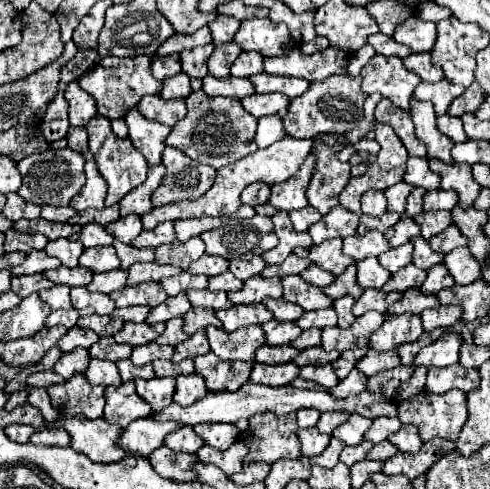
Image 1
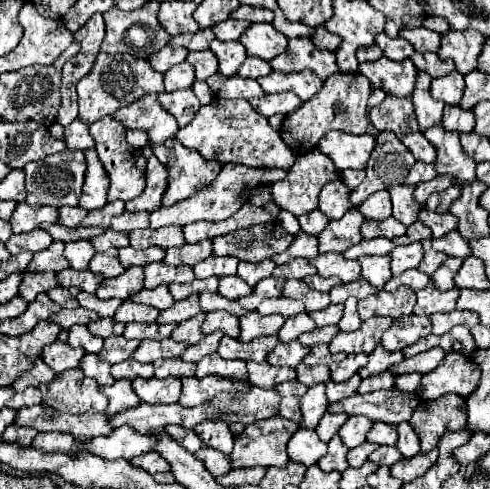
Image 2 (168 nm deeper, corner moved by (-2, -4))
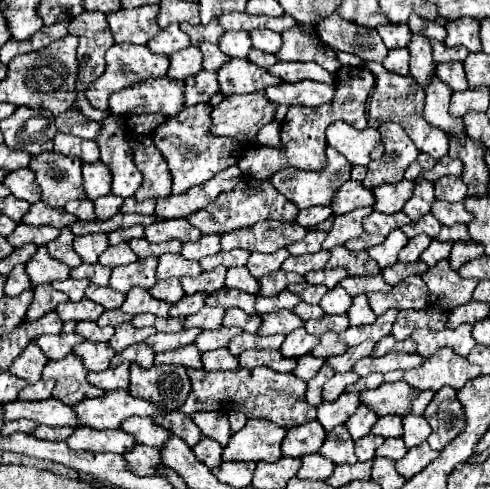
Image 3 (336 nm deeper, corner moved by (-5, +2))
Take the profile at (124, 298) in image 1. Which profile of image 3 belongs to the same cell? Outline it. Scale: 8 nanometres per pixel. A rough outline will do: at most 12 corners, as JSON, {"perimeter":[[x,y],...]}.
{"perimeter":[[160,280],[148,290],[154,298],[178,302],[184,296],[180,280]]}

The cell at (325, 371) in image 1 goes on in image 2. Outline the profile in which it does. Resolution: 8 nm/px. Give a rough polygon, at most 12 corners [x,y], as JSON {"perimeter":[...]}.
{"perimeter":[[299,364],[297,380],[305,386],[327,384],[329,366]]}

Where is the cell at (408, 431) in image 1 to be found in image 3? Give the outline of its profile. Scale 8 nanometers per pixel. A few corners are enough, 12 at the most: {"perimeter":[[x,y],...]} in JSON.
{"perimeter":[[408,414],[404,422],[406,448],[418,446],[430,436],[424,416]]}

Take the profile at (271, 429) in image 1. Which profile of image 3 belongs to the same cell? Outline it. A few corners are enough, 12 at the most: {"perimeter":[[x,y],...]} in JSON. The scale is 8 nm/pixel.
{"perimeter":[[248,420],[230,436],[222,460],[282,458],[286,428]]}

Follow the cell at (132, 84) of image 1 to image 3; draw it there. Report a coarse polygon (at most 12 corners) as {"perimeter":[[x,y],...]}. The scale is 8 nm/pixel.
{"perimeter":[[114,44],[106,72],[90,84],[92,106],[108,96],[168,72],[168,56],[148,46]]}

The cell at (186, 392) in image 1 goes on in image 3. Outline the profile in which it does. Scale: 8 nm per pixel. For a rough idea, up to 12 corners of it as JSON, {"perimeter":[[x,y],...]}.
{"perimeter":[[272,368],[188,370],[182,412],[240,411],[294,428],[316,418],[304,380]]}

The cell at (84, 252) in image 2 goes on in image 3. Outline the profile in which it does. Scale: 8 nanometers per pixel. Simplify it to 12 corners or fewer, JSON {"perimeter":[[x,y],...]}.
{"perimeter":[[108,234],[74,238],[76,254],[96,264],[108,248]]}

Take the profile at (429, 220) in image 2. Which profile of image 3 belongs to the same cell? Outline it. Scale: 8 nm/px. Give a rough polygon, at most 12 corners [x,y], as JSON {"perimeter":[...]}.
{"perimeter":[[444,200],[432,204],[434,214],[444,226],[468,224],[472,214],[464,202]]}

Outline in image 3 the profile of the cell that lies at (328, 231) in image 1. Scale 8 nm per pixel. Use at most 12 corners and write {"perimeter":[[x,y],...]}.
{"perimeter":[[372,208],[336,216],[322,248],[332,250],[364,232],[362,218]]}

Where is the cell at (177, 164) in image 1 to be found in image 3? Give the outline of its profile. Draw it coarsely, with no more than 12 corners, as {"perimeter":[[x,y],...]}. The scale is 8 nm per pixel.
{"perimeter":[[210,104],[184,106],[154,132],[174,184],[204,184],[240,160],[214,136]]}

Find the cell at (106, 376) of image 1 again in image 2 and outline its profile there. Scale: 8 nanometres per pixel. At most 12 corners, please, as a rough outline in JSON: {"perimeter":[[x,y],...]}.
{"perimeter":[[85,354],[79,366],[99,386],[111,386],[111,364]]}

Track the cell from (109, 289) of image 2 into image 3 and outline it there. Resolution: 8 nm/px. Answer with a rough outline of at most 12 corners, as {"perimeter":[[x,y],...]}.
{"perimeter":[[158,258],[116,266],[110,286],[124,294],[156,284]]}

